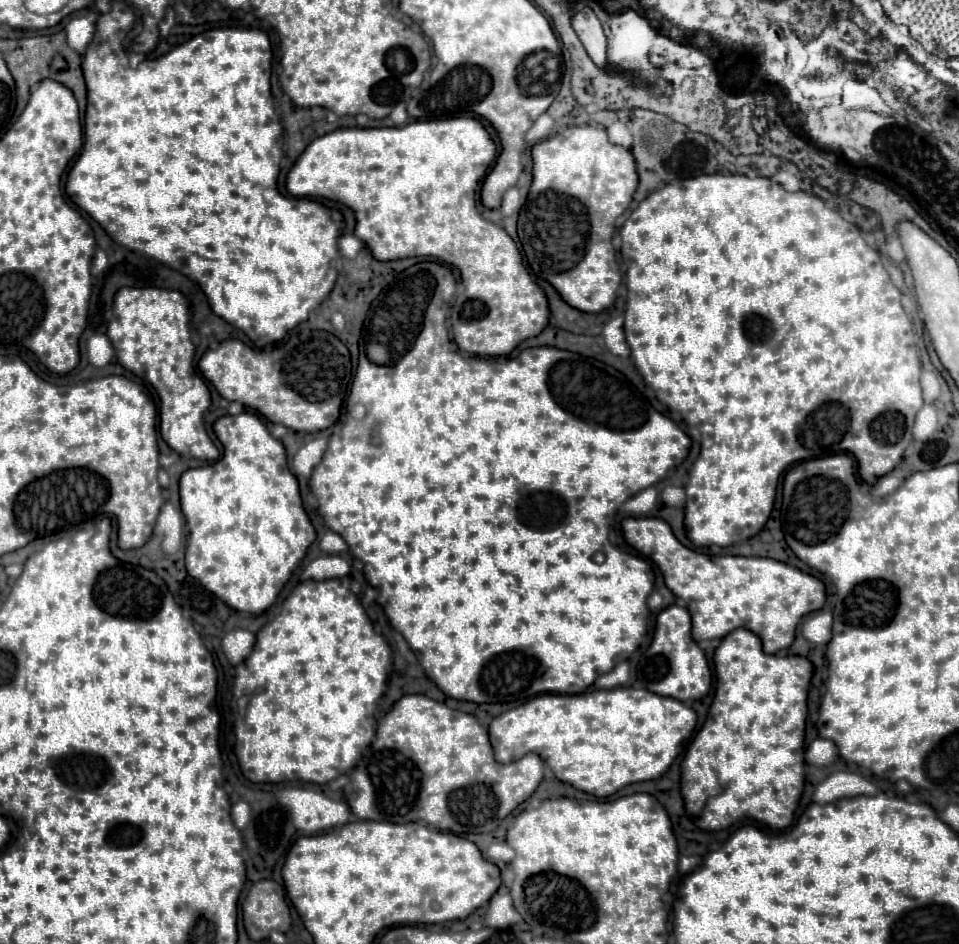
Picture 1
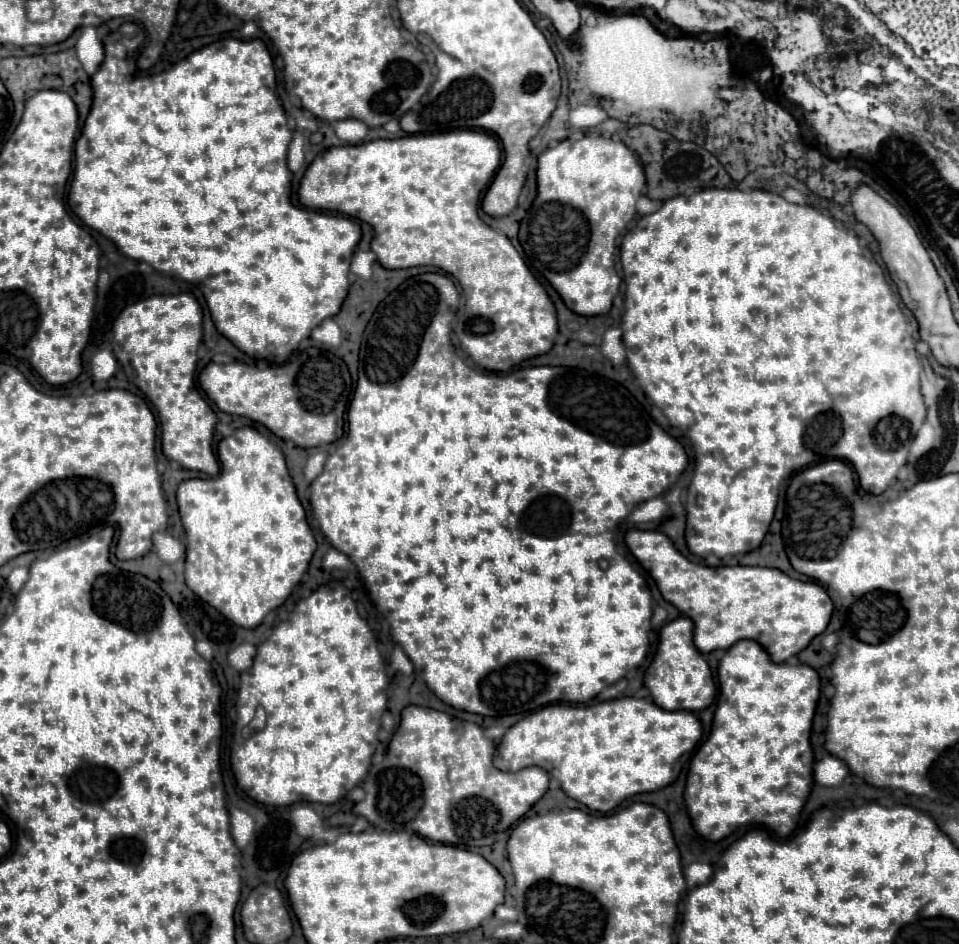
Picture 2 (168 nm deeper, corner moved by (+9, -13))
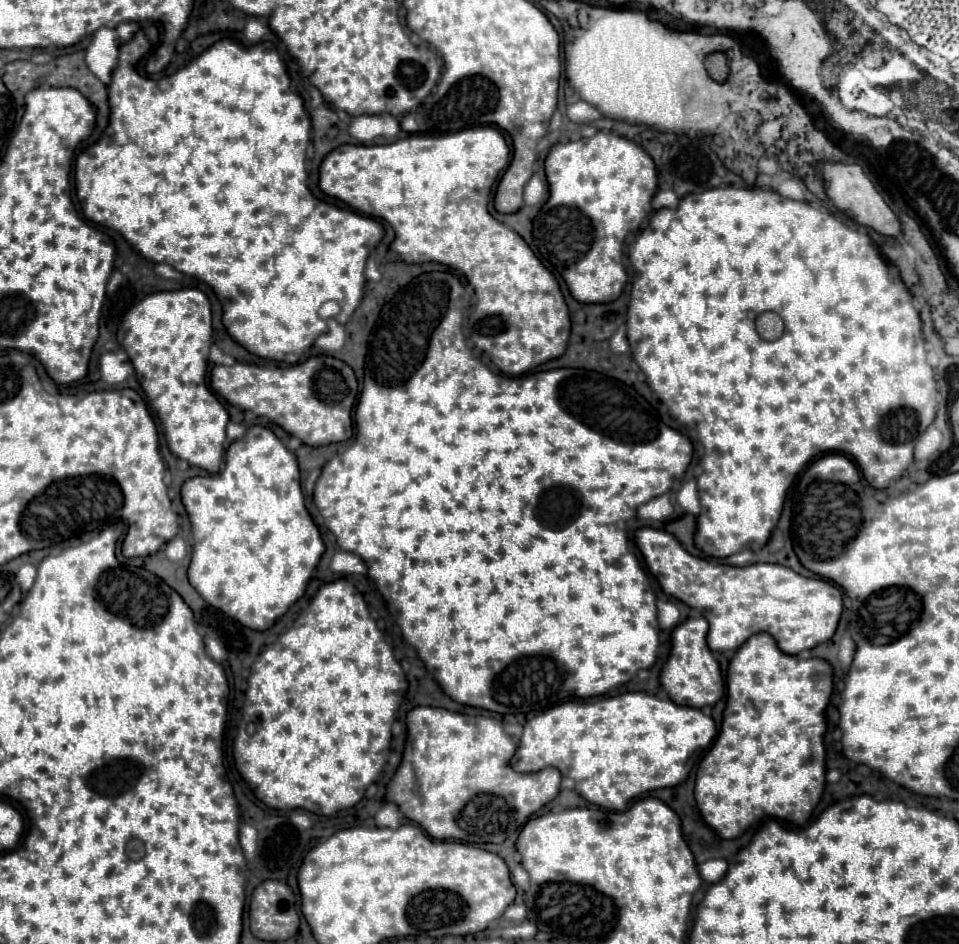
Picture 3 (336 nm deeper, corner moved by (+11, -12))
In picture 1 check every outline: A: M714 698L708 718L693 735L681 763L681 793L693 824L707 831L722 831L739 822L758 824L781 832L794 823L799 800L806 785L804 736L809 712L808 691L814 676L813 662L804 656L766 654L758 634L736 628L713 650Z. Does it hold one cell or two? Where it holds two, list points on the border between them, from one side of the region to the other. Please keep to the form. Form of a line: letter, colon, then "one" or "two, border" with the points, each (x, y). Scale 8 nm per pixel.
A: one

